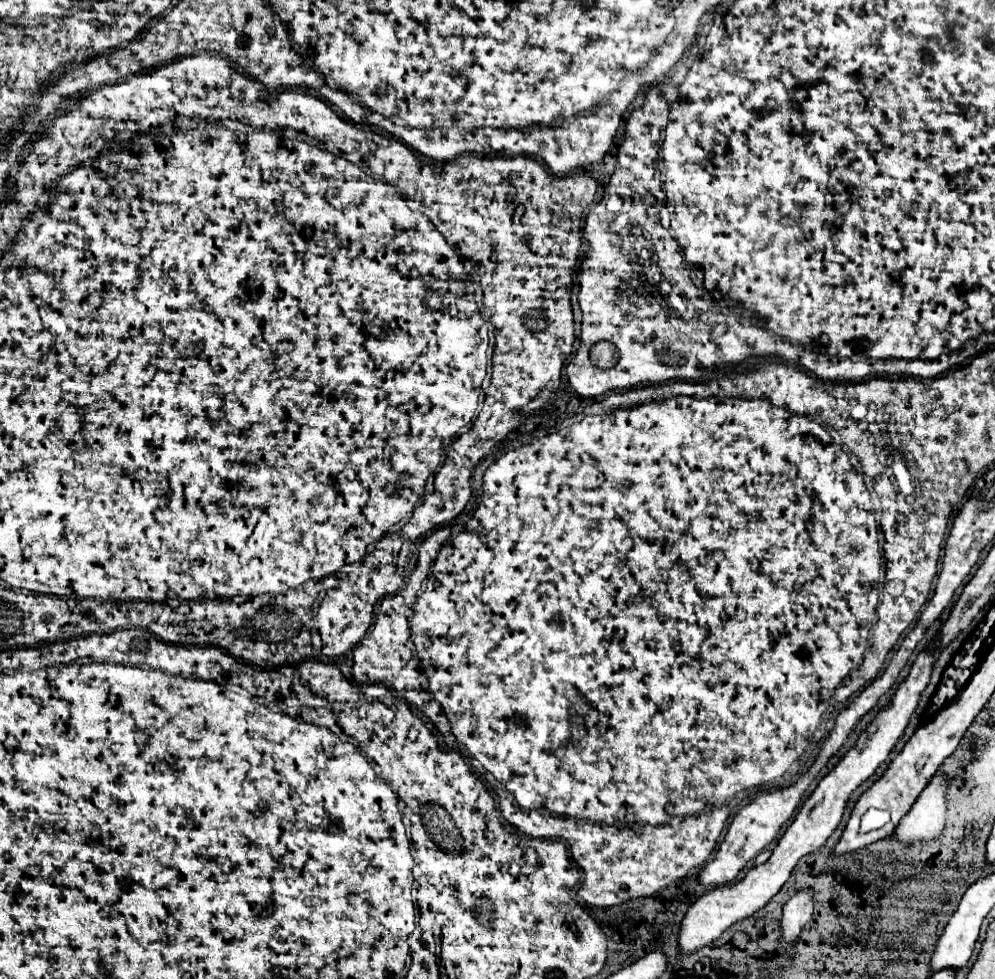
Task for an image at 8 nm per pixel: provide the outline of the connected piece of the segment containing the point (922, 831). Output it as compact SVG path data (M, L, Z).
M941 772L933 776L933 780L919 794L917 802L909 810L909 814L895 828L895 838L901 844L921 844L927 840L935 840L945 828L945 792L947 782Z

